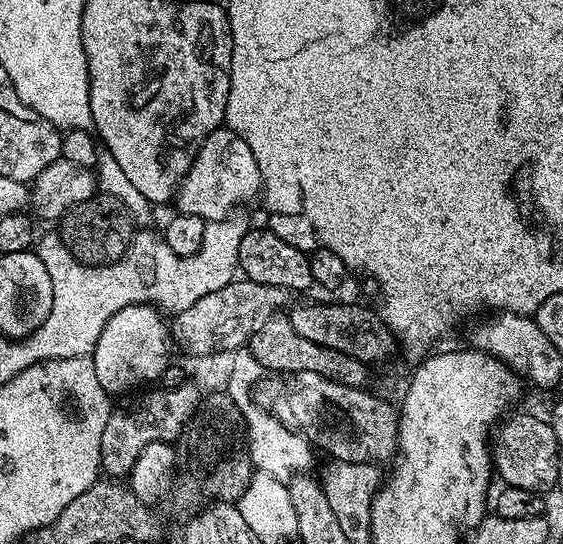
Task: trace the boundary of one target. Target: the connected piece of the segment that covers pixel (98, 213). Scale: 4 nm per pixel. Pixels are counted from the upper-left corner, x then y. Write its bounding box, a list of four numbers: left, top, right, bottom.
[59,193,135,267]

